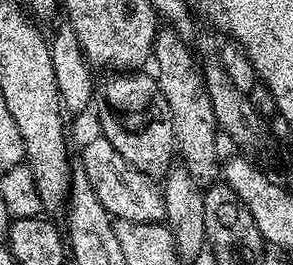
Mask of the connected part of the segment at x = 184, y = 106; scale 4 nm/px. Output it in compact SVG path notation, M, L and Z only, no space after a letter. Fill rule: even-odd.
M170 29L161 30L154 41L152 54L158 67L156 80L161 93L168 102L172 116L175 146L182 157L183 166L195 182L203 187L212 185L220 175L220 157L218 161L218 128L211 100L208 99L206 86L202 81L197 61L181 36Z

